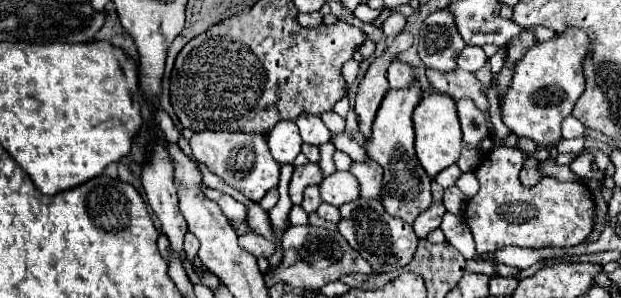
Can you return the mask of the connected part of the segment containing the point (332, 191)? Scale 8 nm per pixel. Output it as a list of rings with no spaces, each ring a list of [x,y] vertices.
[[[334,172],[320,182],[320,196],[328,204],[342,206],[360,198],[360,184],[350,172]]]

